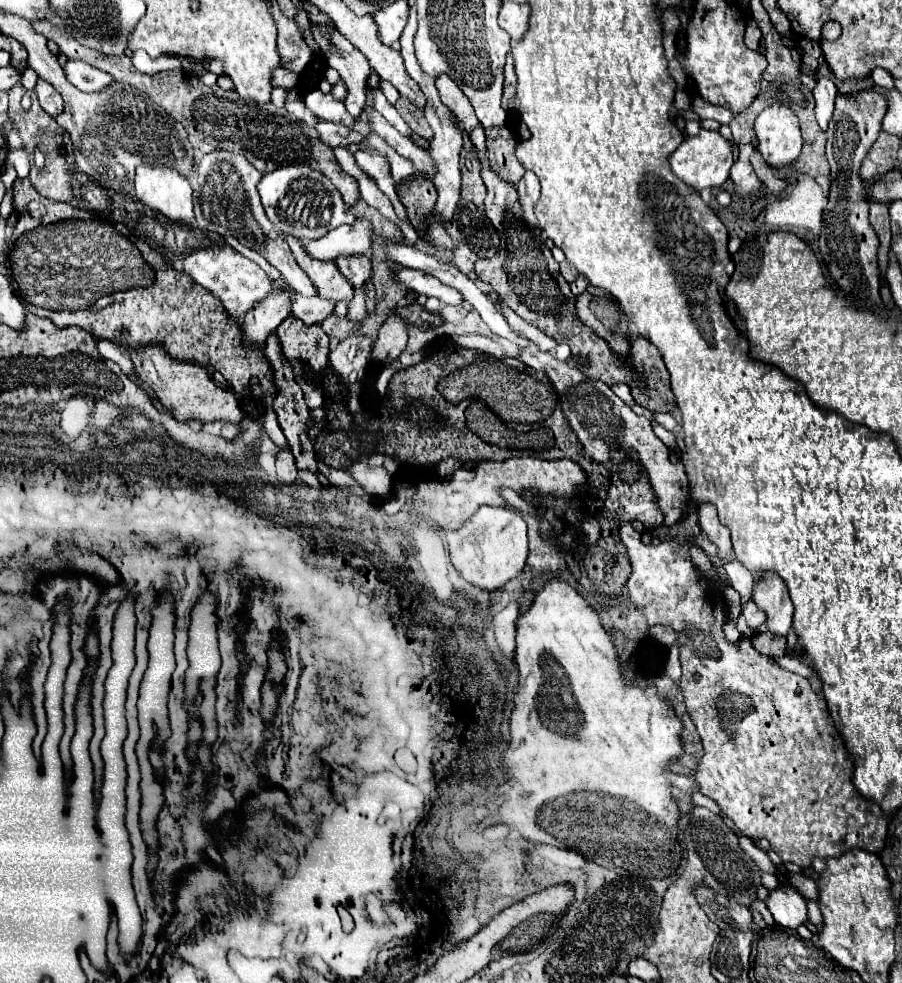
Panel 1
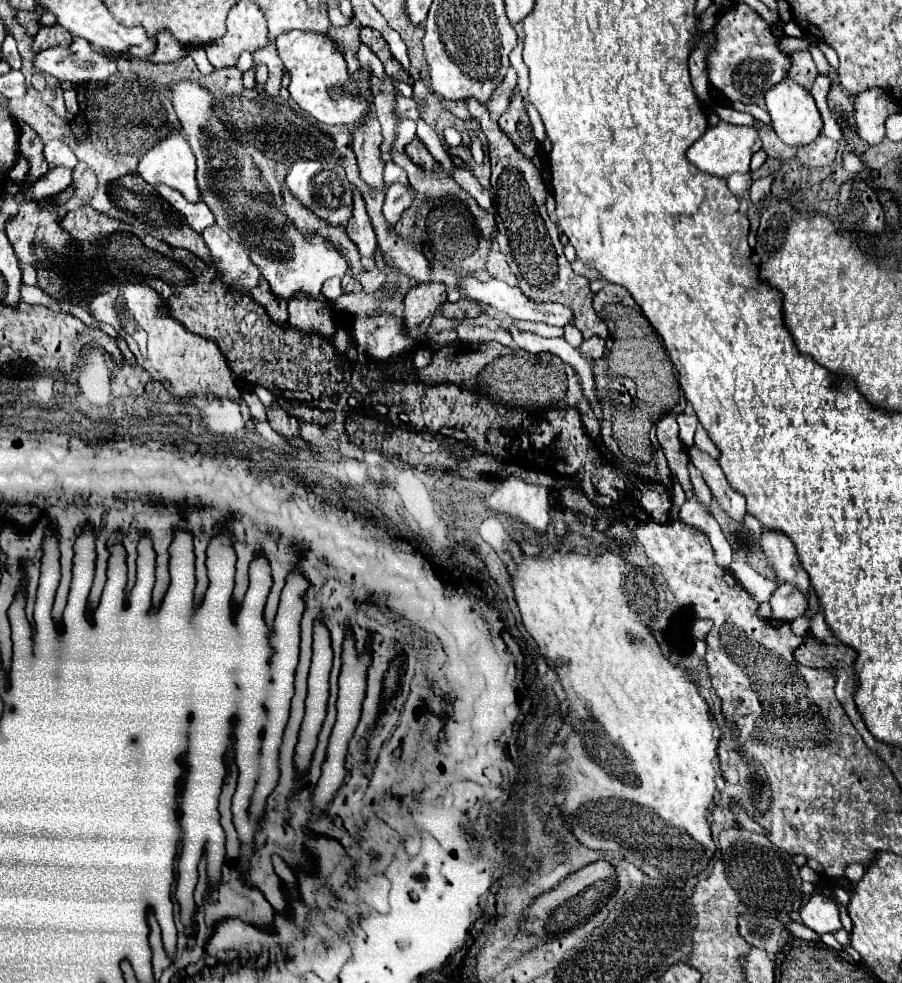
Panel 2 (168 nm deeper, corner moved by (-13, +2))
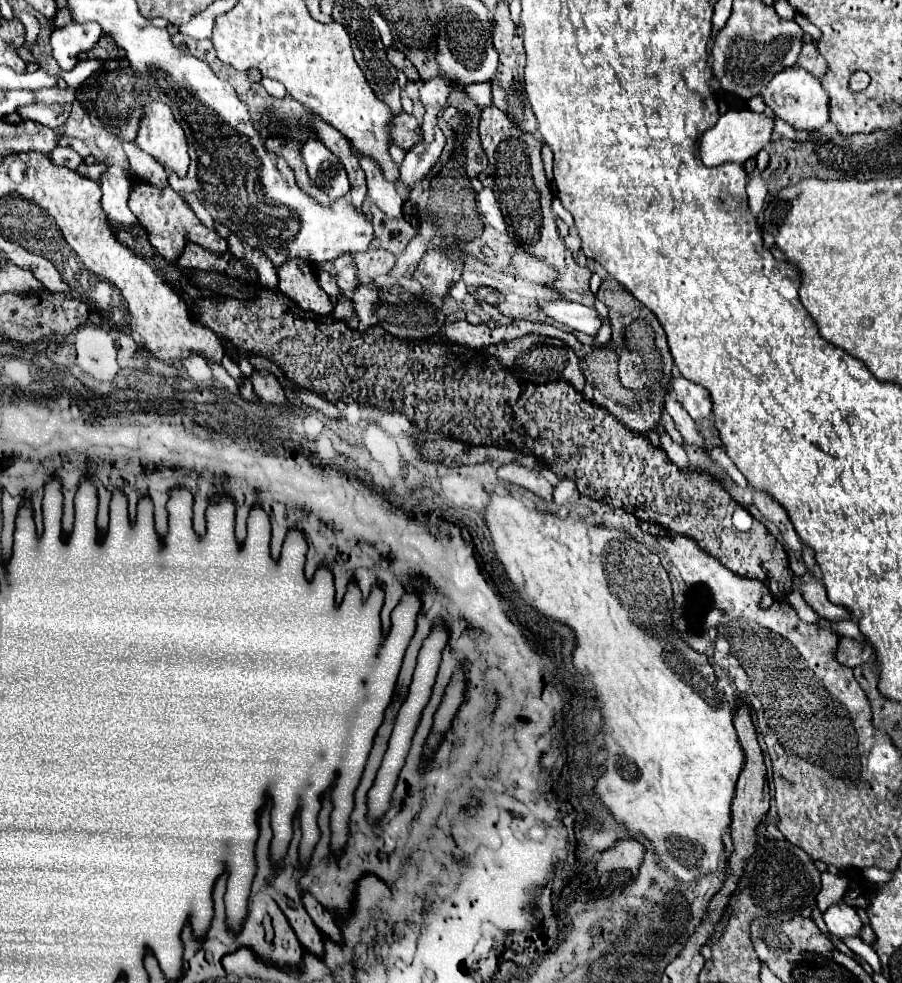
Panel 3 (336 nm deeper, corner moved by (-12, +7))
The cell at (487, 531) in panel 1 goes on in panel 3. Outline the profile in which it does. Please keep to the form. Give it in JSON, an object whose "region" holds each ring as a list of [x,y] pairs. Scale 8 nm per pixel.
{"region":[[[516,462],[500,466],[498,478],[504,480],[504,482],[510,482],[510,484],[516,484],[520,488],[526,488],[526,490],[534,492],[544,502],[550,502],[552,500],[552,486],[550,486],[550,482],[544,476],[540,476],[540,472],[526,470],[524,466],[520,466]]]}

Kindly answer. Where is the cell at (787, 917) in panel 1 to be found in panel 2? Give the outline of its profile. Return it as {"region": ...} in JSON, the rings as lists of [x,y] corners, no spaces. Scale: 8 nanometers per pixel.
{"region":[[[821,893],[811,895],[809,903],[801,907],[801,919],[803,919],[803,925],[817,931],[819,935],[835,933],[843,927],[841,919],[839,919],[837,901],[825,897]]]}

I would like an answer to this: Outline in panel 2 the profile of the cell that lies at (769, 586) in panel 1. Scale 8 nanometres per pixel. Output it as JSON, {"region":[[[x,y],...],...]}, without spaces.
{"region":[[[763,529],[761,547],[765,549],[769,565],[775,569],[777,579],[781,583],[795,583],[805,595],[809,595],[809,575],[797,559],[797,549],[793,547],[793,541],[785,533]]]}

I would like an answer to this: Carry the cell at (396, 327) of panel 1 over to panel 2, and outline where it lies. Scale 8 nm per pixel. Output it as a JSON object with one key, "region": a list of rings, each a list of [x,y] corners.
{"region":[[[417,283],[405,295],[405,331],[421,339],[427,333],[427,327],[437,313],[437,309],[447,301],[443,283]]]}

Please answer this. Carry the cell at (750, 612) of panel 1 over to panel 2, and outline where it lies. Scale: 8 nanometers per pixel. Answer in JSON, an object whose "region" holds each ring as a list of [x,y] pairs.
{"region":[[[781,583],[773,593],[773,597],[769,599],[769,603],[773,609],[773,615],[771,615],[773,621],[779,621],[779,619],[793,621],[795,617],[803,617],[809,609],[807,597],[801,595],[801,591],[793,587],[793,583]]]}

